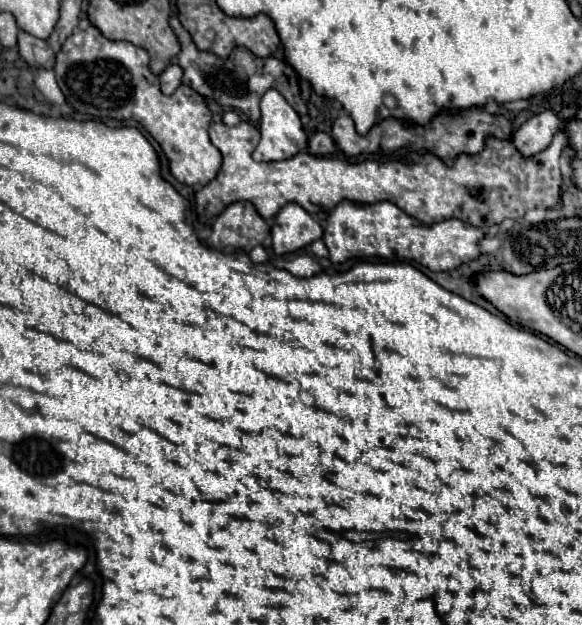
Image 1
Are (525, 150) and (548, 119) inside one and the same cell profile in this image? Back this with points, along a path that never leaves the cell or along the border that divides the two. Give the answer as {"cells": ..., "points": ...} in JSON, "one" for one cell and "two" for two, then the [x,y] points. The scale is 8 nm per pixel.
{"cells":"one","points":[[537,138]]}

